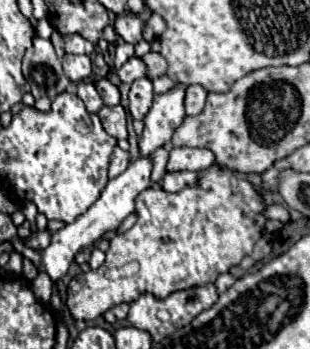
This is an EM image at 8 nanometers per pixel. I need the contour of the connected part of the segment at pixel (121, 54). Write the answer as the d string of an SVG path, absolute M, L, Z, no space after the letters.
M118 41L118 47L116 47L116 59L114 59L114 65L112 65L110 72L117 72L132 55L134 55L134 47L128 45L128 43Z

